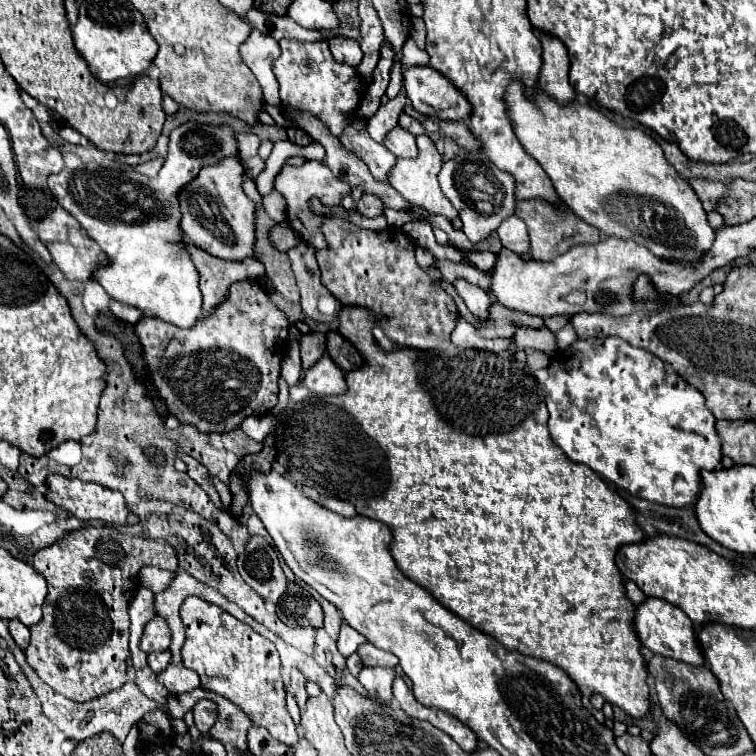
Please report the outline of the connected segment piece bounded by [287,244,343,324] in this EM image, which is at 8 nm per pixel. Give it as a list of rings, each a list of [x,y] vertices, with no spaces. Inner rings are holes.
[[[301,244],[301,248],[291,248],[289,252],[291,268],[297,278],[297,286],[301,292],[301,308],[307,318],[329,324],[337,318],[343,308],[341,302],[321,284],[319,268],[315,260],[315,248],[309,244]]]

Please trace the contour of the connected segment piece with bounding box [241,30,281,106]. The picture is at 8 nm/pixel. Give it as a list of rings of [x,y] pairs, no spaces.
[[[251,30],[249,38],[241,44],[241,58],[257,76],[265,102],[271,106],[281,106],[279,84],[273,74],[273,62],[279,58],[279,44],[271,36]]]

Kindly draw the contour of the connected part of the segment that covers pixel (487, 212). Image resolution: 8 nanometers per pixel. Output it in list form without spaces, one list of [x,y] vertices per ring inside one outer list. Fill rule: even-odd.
[[[461,148],[453,160],[443,164],[439,172],[439,186],[447,196],[447,200],[459,212],[459,218],[463,222],[463,232],[471,244],[485,240],[515,210],[513,176],[507,172],[501,172],[497,166],[485,160],[483,154],[477,154],[465,148]]]

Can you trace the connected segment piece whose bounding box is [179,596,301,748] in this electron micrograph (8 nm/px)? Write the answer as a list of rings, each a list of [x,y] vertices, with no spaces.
[[[189,596],[179,614],[187,634],[181,648],[183,666],[199,674],[201,688],[225,696],[237,704],[253,724],[265,728],[275,740],[295,748],[301,738],[285,706],[285,686],[281,680],[281,662],[275,644],[227,614],[223,608],[197,596]]]

